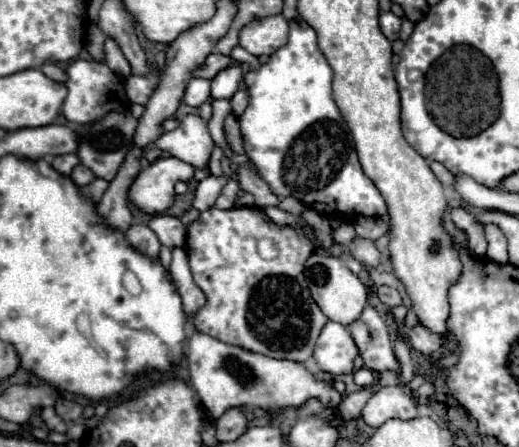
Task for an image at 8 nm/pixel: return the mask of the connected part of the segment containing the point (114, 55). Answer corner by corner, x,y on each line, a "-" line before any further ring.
111,37
105,39
105,45
103,45
103,55
105,55
105,63
107,67
121,75
121,77
129,77
131,75
131,65
129,61
123,57
123,51
119,49
119,43
117,41
111,41

